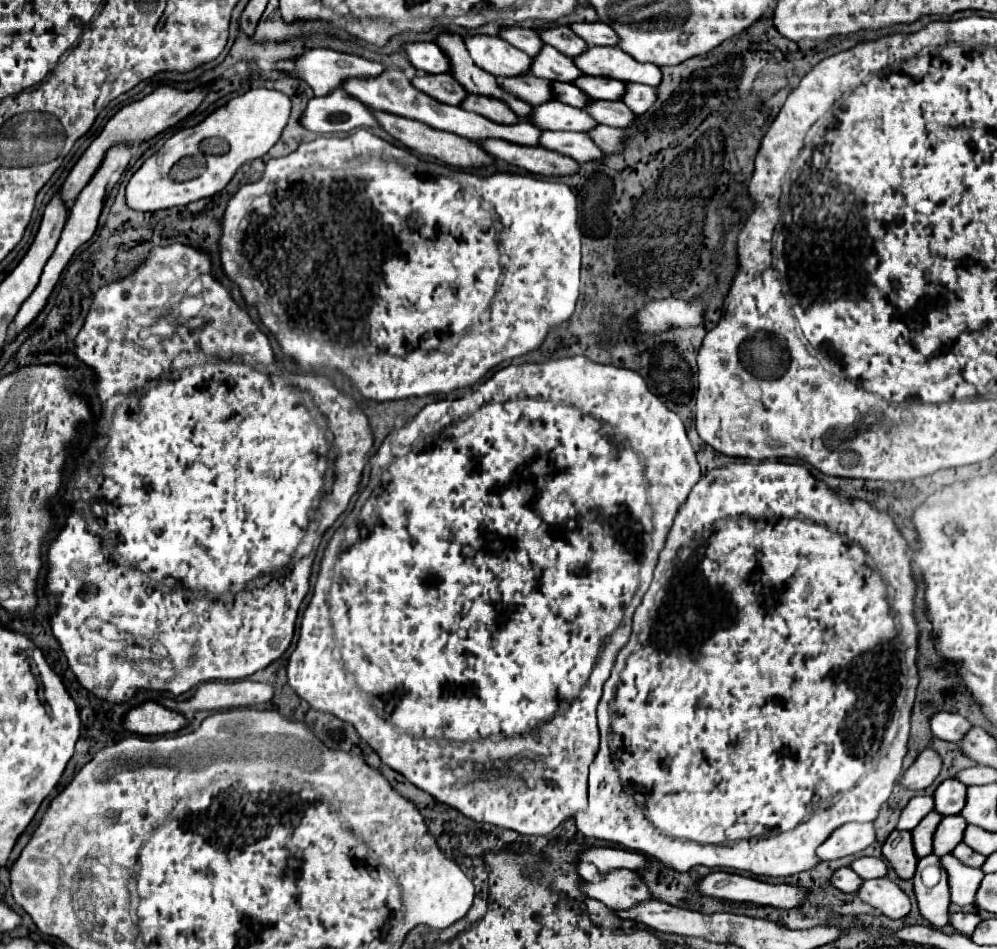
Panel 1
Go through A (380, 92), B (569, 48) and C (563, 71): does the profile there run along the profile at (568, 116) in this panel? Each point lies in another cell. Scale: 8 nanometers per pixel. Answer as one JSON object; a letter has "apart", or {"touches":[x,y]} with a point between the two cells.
{"A":{"touches":[535,124]},"B":"apart","C":"apart"}

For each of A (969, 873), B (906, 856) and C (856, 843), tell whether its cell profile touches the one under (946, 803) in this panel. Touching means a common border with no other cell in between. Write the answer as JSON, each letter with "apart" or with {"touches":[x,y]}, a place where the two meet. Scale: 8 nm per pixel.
{"A":"apart","B":"apart","C":"apart"}

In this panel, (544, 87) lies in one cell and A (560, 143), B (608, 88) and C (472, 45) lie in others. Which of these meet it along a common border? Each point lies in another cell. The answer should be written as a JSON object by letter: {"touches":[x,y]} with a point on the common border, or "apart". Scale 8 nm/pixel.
{"A":"apart","B":"apart","C":{"touches":[514,76]}}

